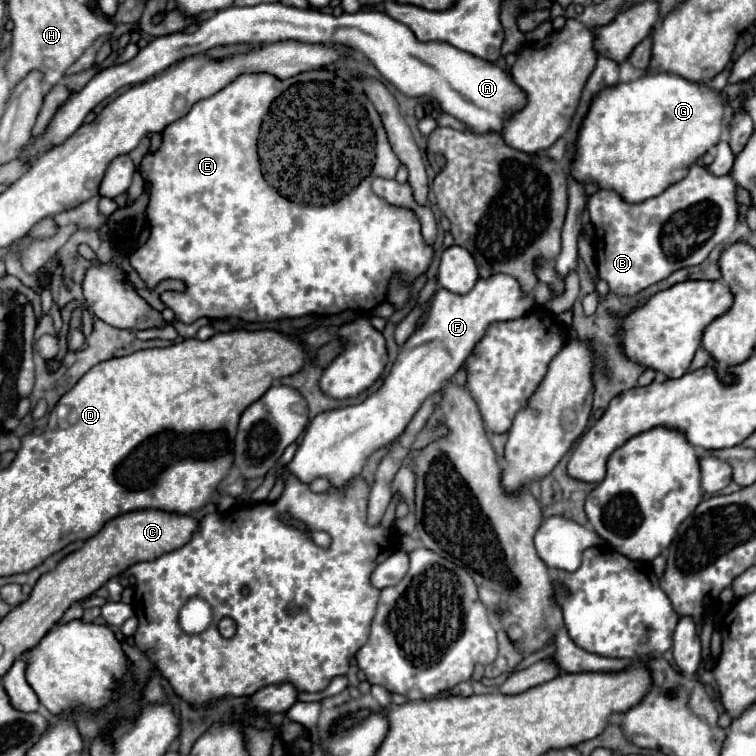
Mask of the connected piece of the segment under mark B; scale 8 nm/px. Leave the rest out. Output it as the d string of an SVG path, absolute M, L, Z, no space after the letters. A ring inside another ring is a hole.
M694 164L688 176L664 190L656 198L648 198L642 204L628 204L612 190L598 190L588 200L590 220L594 224L594 250L598 260L598 276L608 282L616 294L636 294L664 278L674 270L696 266L704 262L716 244L726 242L738 222L738 202L736 202L736 182L732 174L712 176L704 166Z

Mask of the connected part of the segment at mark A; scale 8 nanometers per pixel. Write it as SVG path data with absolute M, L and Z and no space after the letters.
M262 2L256 6L230 6L216 12L212 18L204 20L194 34L168 34L154 38L146 48L138 52L138 56L126 64L114 64L102 72L98 72L82 90L72 92L68 102L54 114L52 126L40 138L32 138L18 154L18 160L24 164L34 162L40 154L48 152L52 146L66 142L84 122L86 114L100 104L104 98L114 94L122 86L132 86L146 82L150 76L156 76L170 68L172 64L194 56L204 54L216 46L230 46L230 44L264 44L264 42L278 42L278 40L300 40L312 44L342 44L352 50L362 52L378 72L392 82L402 94L406 96L424 96L430 94L438 100L440 108L462 120L472 132L500 132L502 122L520 110L526 104L524 92L512 82L510 74L498 68L492 62L484 62L472 54L456 50L450 44L442 42L428 42L422 44L414 38L408 26L396 22L384 12L378 10L360 10L356 14L324 14L314 8L292 8L284 6L282 2Z

